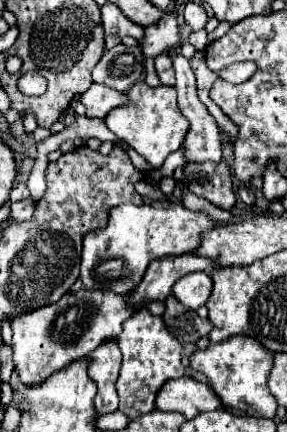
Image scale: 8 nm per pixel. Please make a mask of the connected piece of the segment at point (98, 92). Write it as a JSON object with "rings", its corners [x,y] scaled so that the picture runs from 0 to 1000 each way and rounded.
{"rings":[[[324,192],[282,220],[282,238],[303,248],[303,266],[310,271],[352,271],[359,275],[387,252],[436,243],[443,238],[443,220],[436,215],[408,215],[401,206],[380,206],[373,197]]]}

